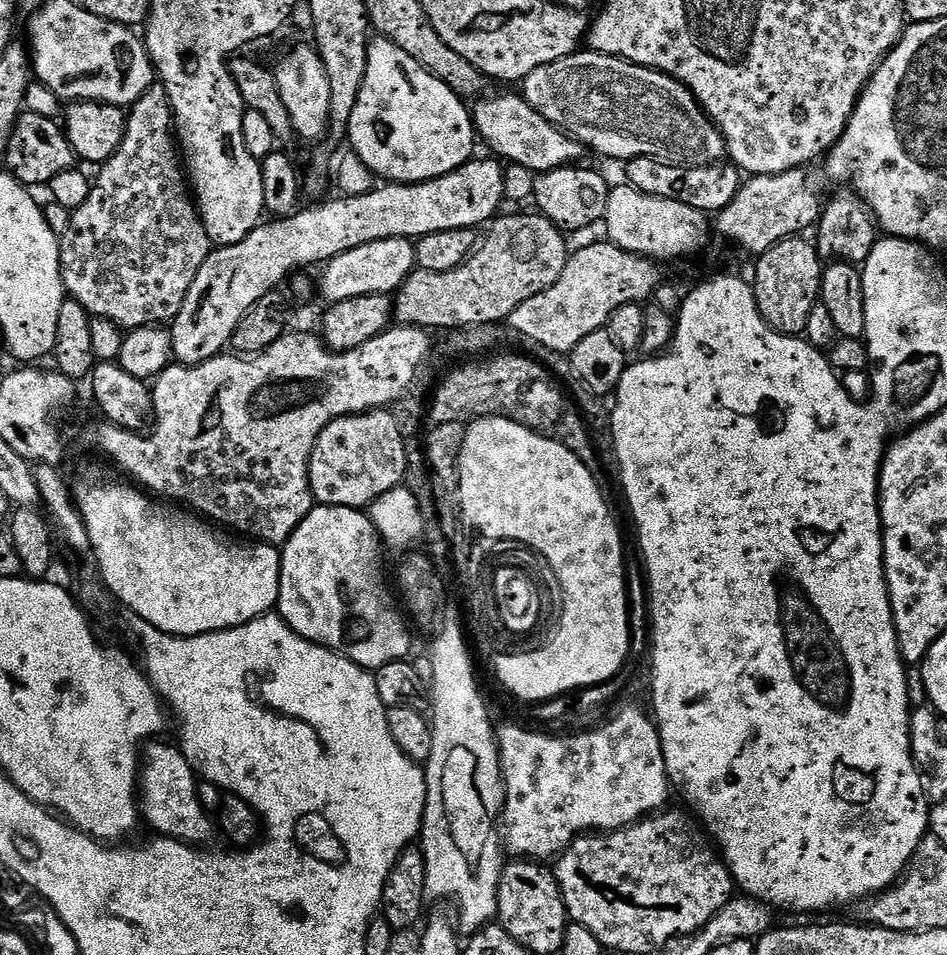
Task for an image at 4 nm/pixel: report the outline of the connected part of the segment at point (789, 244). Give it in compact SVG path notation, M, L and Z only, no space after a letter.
M803 235L791 236L774 246L770 246L770 250L766 250L761 256L755 257L756 273L750 276L752 293L756 296L756 305L762 314L762 318L774 331L787 336L803 337L806 321L810 318L810 310L814 310L814 306L820 298L820 283L825 270L825 265L816 252L815 243L811 239L804 239L808 238Z

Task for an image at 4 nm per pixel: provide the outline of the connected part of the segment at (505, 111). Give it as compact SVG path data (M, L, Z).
M504 92L501 96L485 95L475 101L471 113L479 139L483 143L485 140L501 161L522 166L533 174L575 165L579 161L576 159L586 152L585 145L542 118L534 106L527 104L523 95L516 93L515 96L512 92Z

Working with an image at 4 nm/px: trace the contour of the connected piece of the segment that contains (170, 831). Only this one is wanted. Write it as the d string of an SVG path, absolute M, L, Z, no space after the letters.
M152 742L143 749L142 767L138 781L138 803L143 823L153 828L153 833L170 840L180 840L183 844L193 846L207 845L207 840L214 832L214 820L199 798L198 773L190 766L190 762L175 743L156 744Z

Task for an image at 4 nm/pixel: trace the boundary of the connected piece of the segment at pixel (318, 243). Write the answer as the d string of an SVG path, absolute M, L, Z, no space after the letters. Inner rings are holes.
M473 158L458 170L426 182L384 182L372 188L370 194L340 194L337 200L328 200L313 208L304 206L291 216L261 222L250 235L242 238L242 242L209 252L202 270L198 270L198 278L194 278L194 286L190 286L190 294L186 294L186 302L182 302L182 310L178 310L176 319L171 321L173 357L181 364L201 364L221 355L231 345L234 330L238 322L246 318L250 306L254 306L254 302L258 302L258 298L267 292L277 291L281 287L280 283L284 279L285 283L297 270L308 270L311 264L323 265L338 254L346 254L346 250L354 250L370 242L382 242L386 238L403 238L415 242L421 236L438 234L442 230L476 230L479 224L487 225L501 211L500 204L505 203L504 168L499 159L491 159Z

